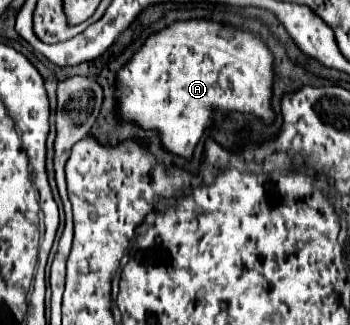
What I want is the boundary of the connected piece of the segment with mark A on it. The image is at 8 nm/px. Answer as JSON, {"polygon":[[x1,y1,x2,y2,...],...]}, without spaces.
{"polygon":[[205,19,181,21,159,31,157,35,151,35,145,45,117,73,119,115,127,121,137,121,139,125,143,125,143,129,157,129,167,151,189,159,205,127,209,125,211,107,223,113,243,111,254,117,261,117,265,123,271,123,273,109,269,79,273,79,273,55,259,35,243,29,219,27,213,21]]}

